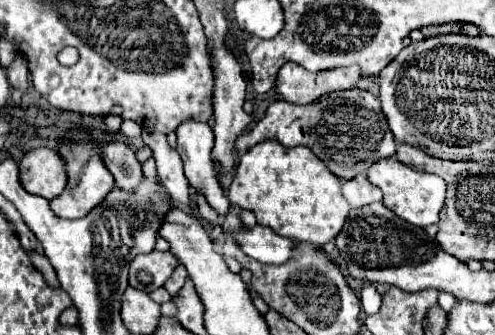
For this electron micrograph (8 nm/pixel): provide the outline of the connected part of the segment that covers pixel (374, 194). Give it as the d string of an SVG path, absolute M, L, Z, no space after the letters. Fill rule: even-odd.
M356 175L354 179L342 185L342 195L350 203L350 207L366 207L382 199L382 191L374 187L364 175Z

